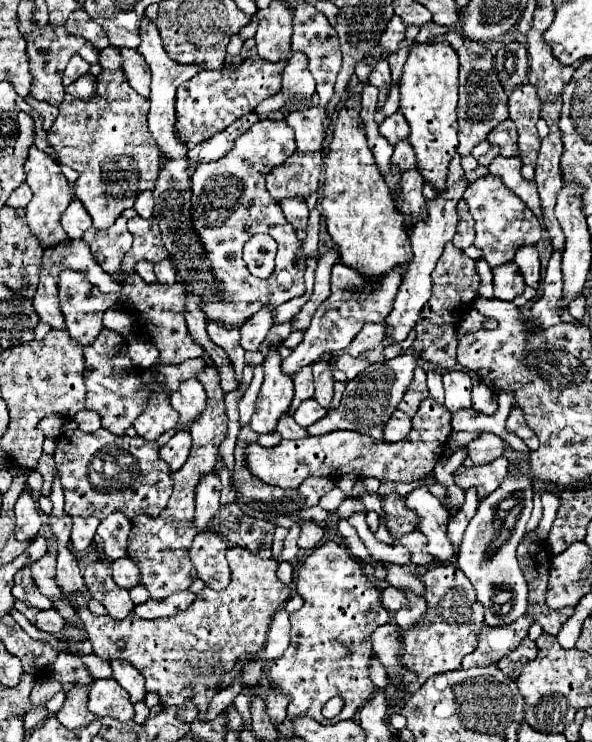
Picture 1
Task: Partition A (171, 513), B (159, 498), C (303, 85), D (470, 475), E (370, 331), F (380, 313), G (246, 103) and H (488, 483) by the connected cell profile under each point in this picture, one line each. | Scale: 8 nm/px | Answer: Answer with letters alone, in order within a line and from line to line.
A
B
C
D H
E
F
G

